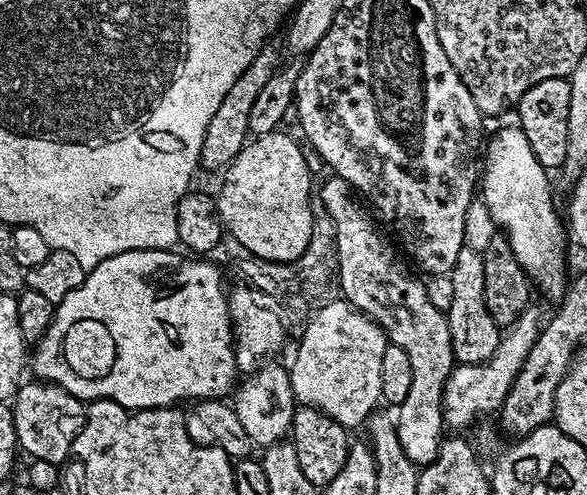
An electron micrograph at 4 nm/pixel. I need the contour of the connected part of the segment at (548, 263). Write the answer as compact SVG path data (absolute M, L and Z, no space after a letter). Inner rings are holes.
M511 124L494 134L494 139L484 146L484 165L480 170L480 199L491 213L497 229L506 235L510 251L524 268L527 278L535 287L538 286L550 298L561 299L568 287L566 278L566 242L568 246L568 230L558 219L558 210L554 207L554 194L550 191L551 175L536 160L536 152L532 152L532 144L528 144L528 136L524 136L521 126Z

